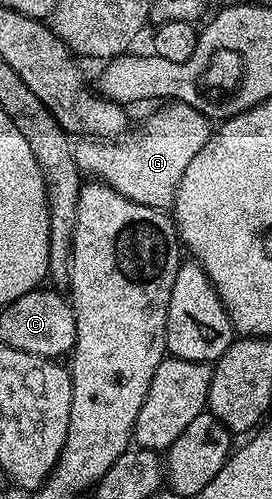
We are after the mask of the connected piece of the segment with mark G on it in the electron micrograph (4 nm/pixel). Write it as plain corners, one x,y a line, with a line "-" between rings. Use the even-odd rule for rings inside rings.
174,101
151,115
135,132
130,131
117,141
89,138
74,147
79,170
113,188
127,199
147,207
170,209
175,202
181,175
194,155
205,146
213,128
210,119
195,107

